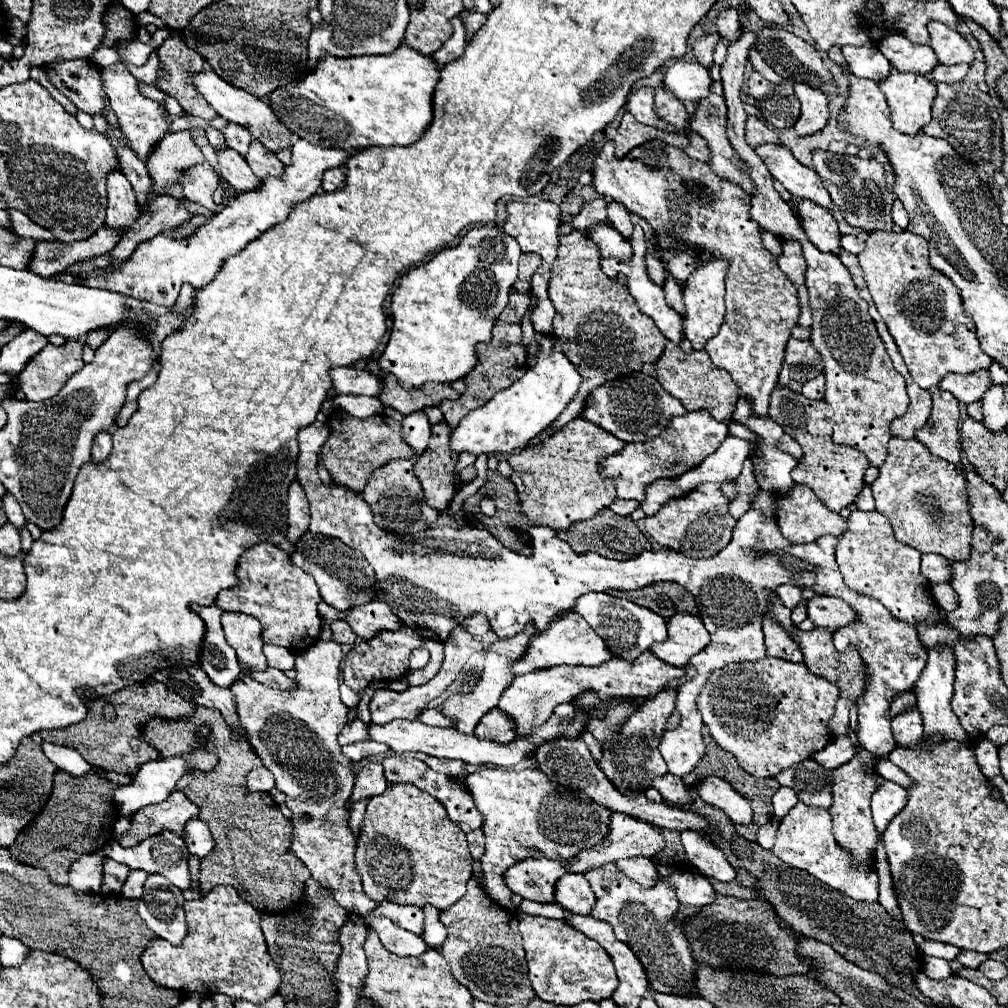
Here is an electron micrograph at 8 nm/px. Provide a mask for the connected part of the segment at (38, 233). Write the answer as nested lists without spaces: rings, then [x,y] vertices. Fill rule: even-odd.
[[[11,210],[9,216],[11,216],[11,222],[13,222],[13,230],[15,230],[21,238],[33,238],[33,240],[37,240],[37,242],[39,242],[39,240],[57,240],[51,230],[45,230],[45,228],[41,228],[39,224],[31,222],[27,216],[23,216],[23,212]]]

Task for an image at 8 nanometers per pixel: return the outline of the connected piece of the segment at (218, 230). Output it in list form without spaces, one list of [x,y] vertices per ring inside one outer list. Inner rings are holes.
[[[299,138],[293,144],[291,154],[293,154],[293,162],[291,162],[291,166],[285,166],[285,174],[281,178],[267,178],[261,182],[259,190],[243,192],[241,196],[233,196],[211,218],[211,222],[201,226],[191,238],[177,240],[167,234],[157,234],[153,240],[141,242],[125,264],[115,266],[115,264],[111,264],[111,256],[103,254],[103,256],[97,256],[91,260],[71,264],[65,272],[55,276],[55,280],[67,282],[67,284],[111,288],[113,292],[123,292],[131,298],[147,300],[147,302],[171,308],[177,302],[181,284],[189,282],[193,288],[207,286],[217,276],[217,272],[221,270],[223,262],[229,256],[233,256],[235,252],[245,248],[251,240],[255,240],[269,228],[281,224],[297,202],[311,198],[319,190],[325,170],[345,166],[345,162],[351,156],[351,152],[311,144],[303,138]]]

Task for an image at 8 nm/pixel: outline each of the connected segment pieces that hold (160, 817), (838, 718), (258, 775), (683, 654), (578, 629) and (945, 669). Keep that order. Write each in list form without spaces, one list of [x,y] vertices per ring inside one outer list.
[[[173,790],[171,796],[159,804],[139,808],[133,818],[131,830],[119,840],[121,846],[135,846],[141,840],[169,830],[179,838],[185,838],[185,824],[197,818],[199,808],[187,798],[183,790]]]
[[[773,598],[769,602],[769,608],[767,608],[769,614],[773,614],[773,618],[783,624],[791,636],[795,636],[795,640],[799,642],[801,646],[801,652],[803,652],[803,658],[805,658],[805,664],[807,668],[811,668],[811,672],[815,672],[817,676],[823,676],[825,680],[833,682],[839,686],[841,694],[839,694],[839,700],[837,700],[837,708],[835,708],[835,714],[829,722],[831,726],[831,732],[835,736],[845,736],[849,732],[849,708],[857,702],[857,698],[863,694],[863,688],[865,688],[865,680],[863,680],[863,674],[861,668],[863,668],[863,660],[861,656],[857,656],[855,648],[847,648],[845,652],[837,652],[835,646],[833,646],[833,634],[827,630],[827,628],[815,628],[815,630],[809,630],[809,632],[801,632],[793,622],[791,622],[791,610],[783,606],[781,600]]]
[[[259,766],[253,770],[251,776],[247,776],[247,788],[249,792],[269,792],[275,786],[275,778],[265,766]]]
[[[677,612],[667,622],[667,632],[667,640],[649,648],[649,652],[677,668],[683,668],[693,654],[701,652],[709,644],[709,636],[699,616],[691,616],[687,612]]]
[[[575,614],[573,616],[563,616],[559,618],[555,624],[551,624],[547,634],[539,634],[535,636],[525,654],[513,664],[511,672],[513,676],[521,676],[527,672],[535,672],[535,670],[543,670],[543,668],[551,668],[551,666],[559,666],[559,664],[571,664],[571,666],[599,666],[603,664],[603,660],[611,660],[611,652],[607,652],[603,640],[589,628],[589,624],[583,620],[583,616]]]
[[[933,648],[929,652],[927,666],[919,680],[915,682],[915,696],[917,696],[917,708],[923,718],[923,738],[929,740],[957,740],[957,742],[969,742],[969,734],[963,730],[955,714],[951,712],[951,696],[953,696],[953,676],[955,676],[955,658],[951,656],[949,648]]]

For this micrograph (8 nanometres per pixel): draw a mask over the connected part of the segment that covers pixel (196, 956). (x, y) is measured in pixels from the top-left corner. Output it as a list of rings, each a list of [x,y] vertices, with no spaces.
[[[215,886],[209,894],[199,900],[187,900],[183,904],[189,932],[181,946],[171,946],[157,940],[143,952],[141,962],[149,976],[165,988],[181,992],[195,992],[195,988],[211,988],[235,998],[263,1002],[269,1000],[279,986],[279,972],[267,952],[267,944],[261,932],[259,912],[243,902],[235,888]]]

